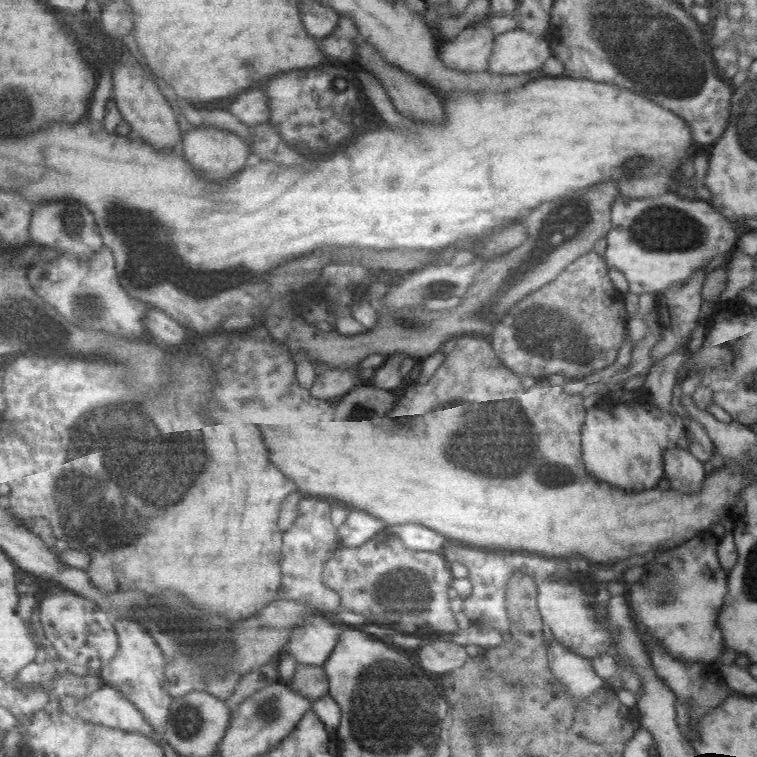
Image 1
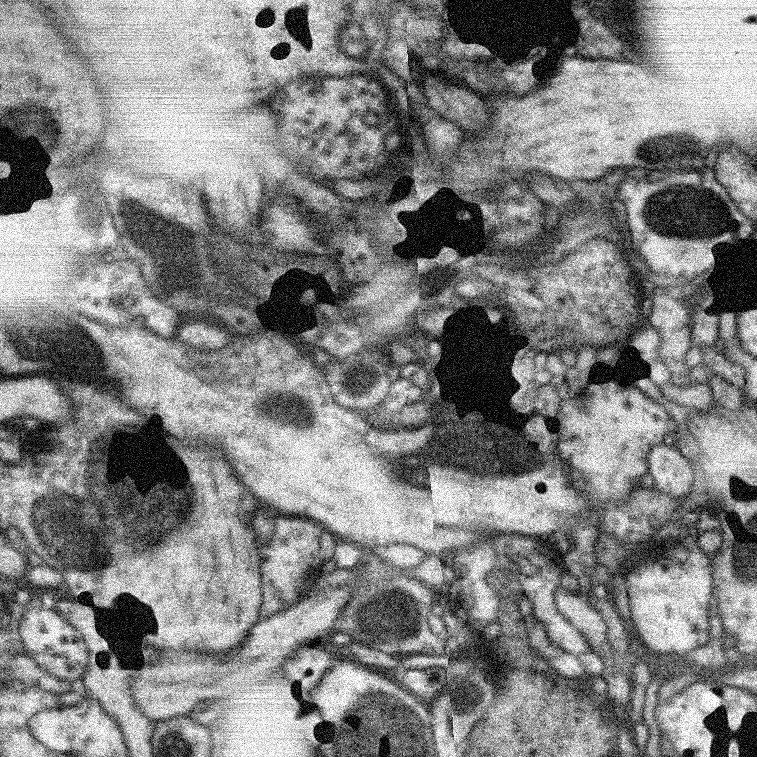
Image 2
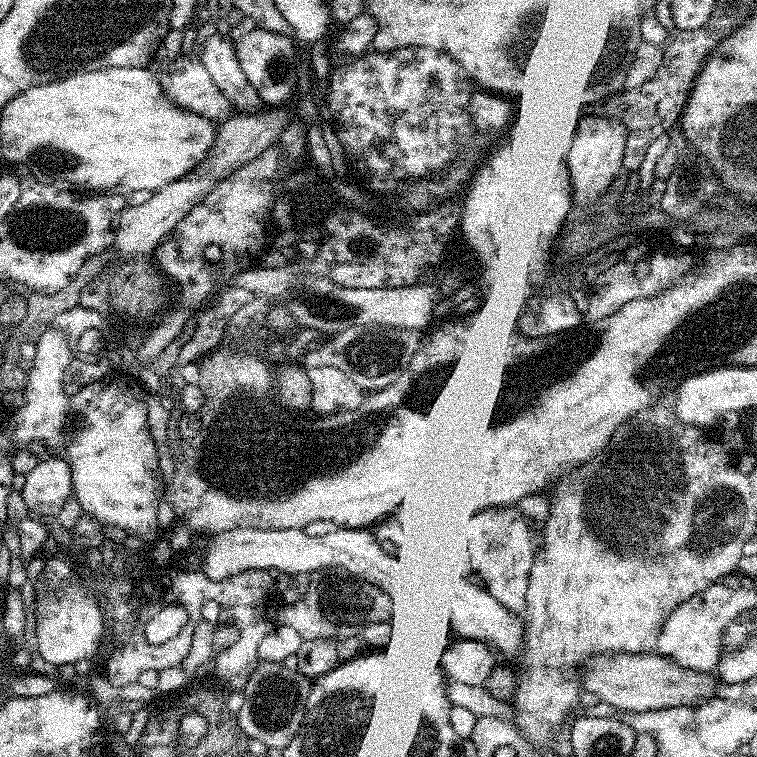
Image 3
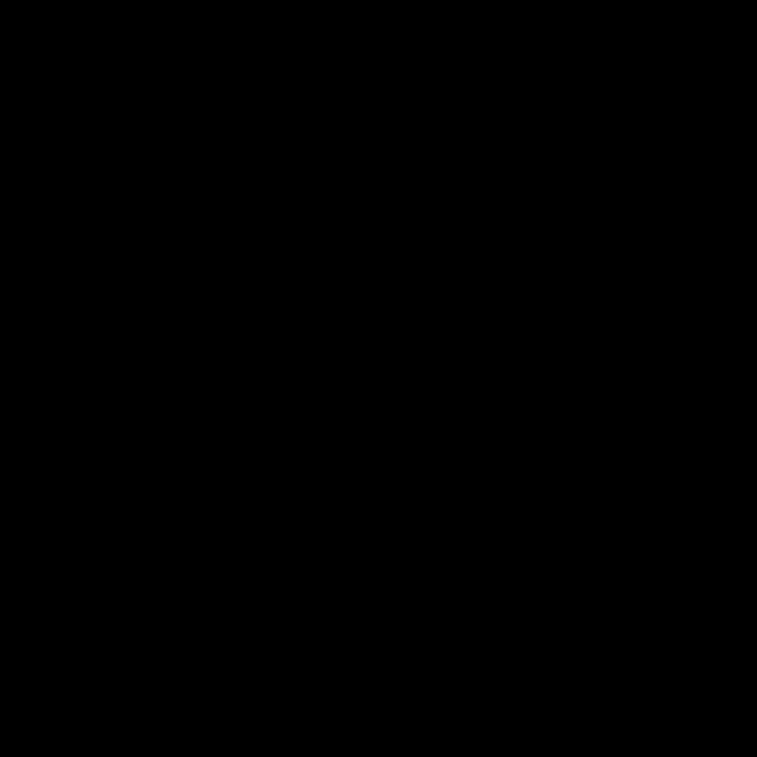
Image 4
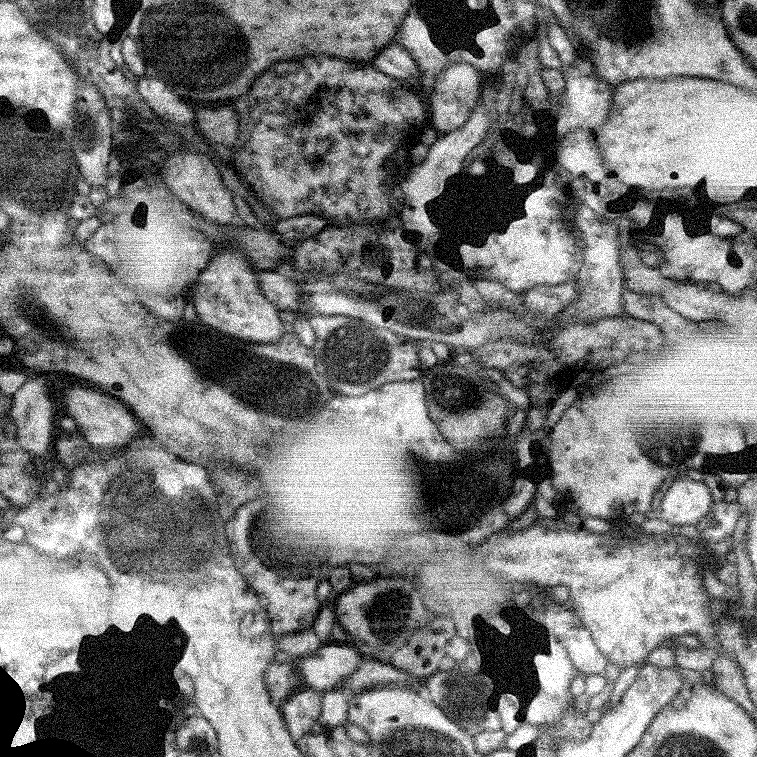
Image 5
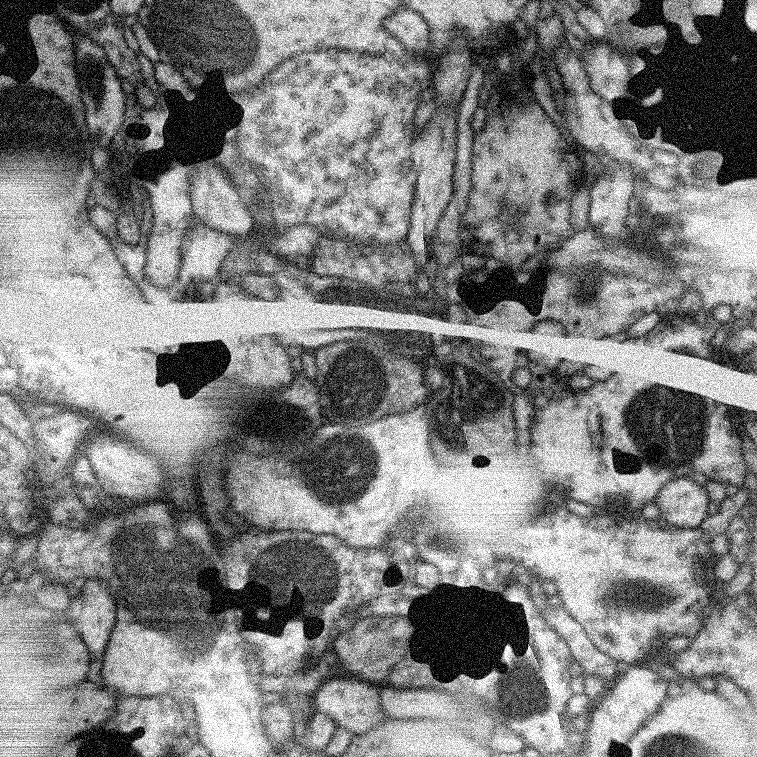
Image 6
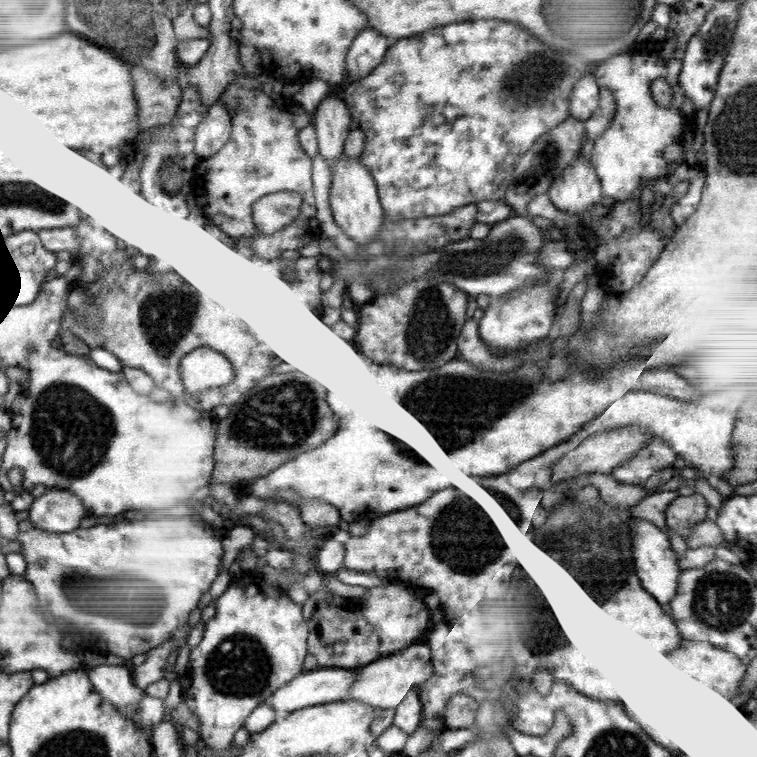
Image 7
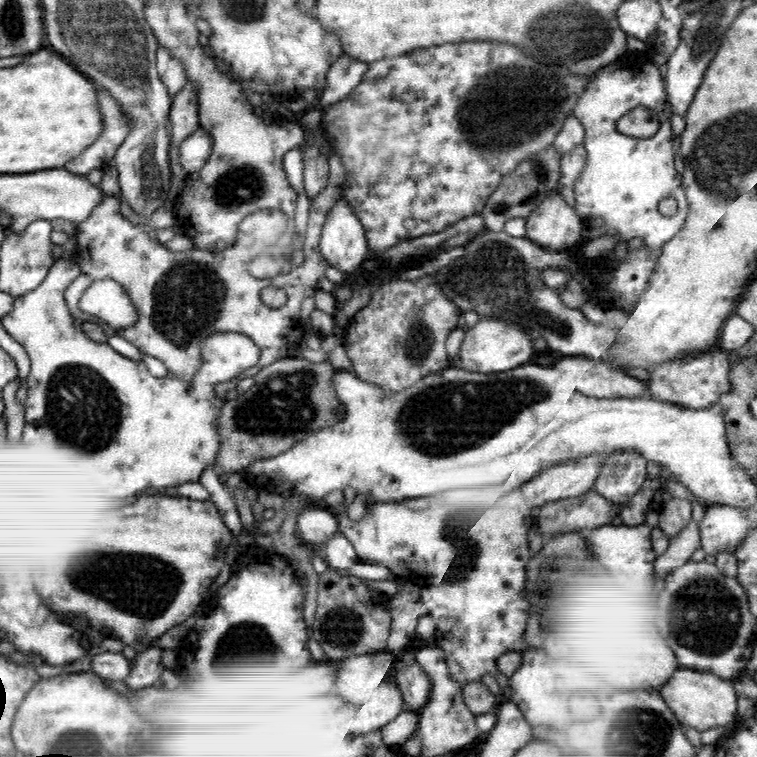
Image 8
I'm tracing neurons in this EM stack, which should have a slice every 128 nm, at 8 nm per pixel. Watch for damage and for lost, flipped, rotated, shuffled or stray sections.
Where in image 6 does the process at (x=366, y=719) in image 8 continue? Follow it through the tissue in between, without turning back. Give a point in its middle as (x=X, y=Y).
(x=352, y=704)

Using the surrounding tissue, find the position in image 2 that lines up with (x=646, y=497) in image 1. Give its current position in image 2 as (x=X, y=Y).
(x=626, y=486)

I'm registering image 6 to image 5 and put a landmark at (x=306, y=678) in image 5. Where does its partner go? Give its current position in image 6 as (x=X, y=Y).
(x=308, y=714)

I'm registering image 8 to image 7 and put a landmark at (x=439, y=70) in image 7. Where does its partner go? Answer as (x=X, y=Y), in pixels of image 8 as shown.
(x=421, y=90)

